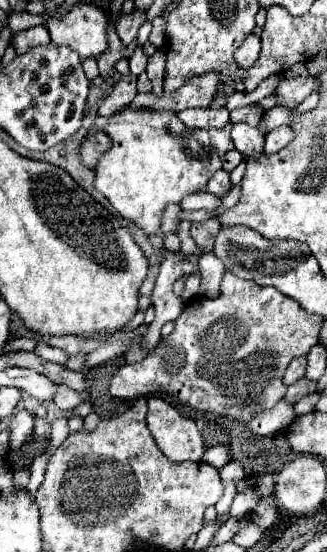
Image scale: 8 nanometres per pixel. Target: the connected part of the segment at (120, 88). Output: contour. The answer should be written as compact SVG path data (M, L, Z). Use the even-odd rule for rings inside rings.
M133 74L119 76L119 80L113 86L113 92L101 102L99 114L109 116L109 114L121 110L123 106L127 106L133 100L133 96L137 96L137 76L133 76Z

